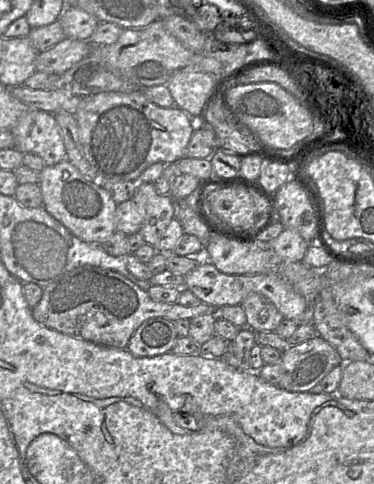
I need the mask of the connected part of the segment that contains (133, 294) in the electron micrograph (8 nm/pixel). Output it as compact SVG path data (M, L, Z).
M81 265L67 272L57 281L43 288L40 302L32 309L34 319L41 325L84 340L114 348L126 348L130 337L145 320L163 317L171 321L192 319L202 314L215 314L214 307L201 302L197 306L183 306L153 300L138 285L121 273L94 265Z

